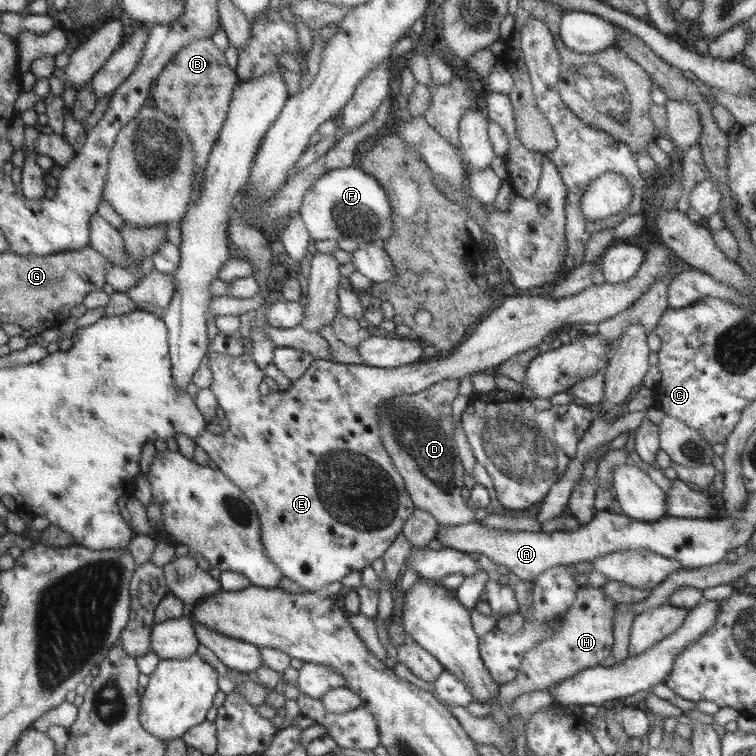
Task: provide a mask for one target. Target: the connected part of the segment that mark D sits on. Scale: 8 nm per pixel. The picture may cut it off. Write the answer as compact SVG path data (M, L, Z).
M447 379L419 393L393 396L377 408L380 443L388 451L393 465L404 479L415 508L426 510L445 526L468 524L480 515L462 496L465 468L461 465L458 454L452 420L452 402L460 394L460 384L458 379Z

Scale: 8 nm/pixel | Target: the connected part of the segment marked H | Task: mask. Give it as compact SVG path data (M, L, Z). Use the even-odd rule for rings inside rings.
M580 586L573 605L563 614L559 629L547 640L523 654L520 672L514 680L500 685L495 704L507 706L526 692L553 687L581 670L602 665L615 645L615 600L600 587Z

